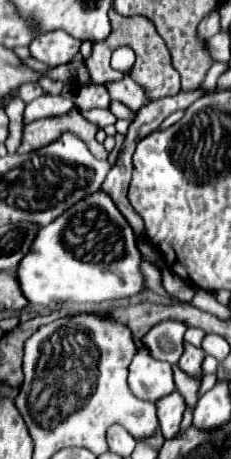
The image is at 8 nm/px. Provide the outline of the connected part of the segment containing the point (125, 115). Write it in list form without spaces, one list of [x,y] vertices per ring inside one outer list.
[[[113,101],[111,103],[111,113],[117,117],[117,119],[127,119],[127,121],[133,121],[133,111],[129,111],[129,107],[125,107],[125,105],[121,105],[119,101]]]

